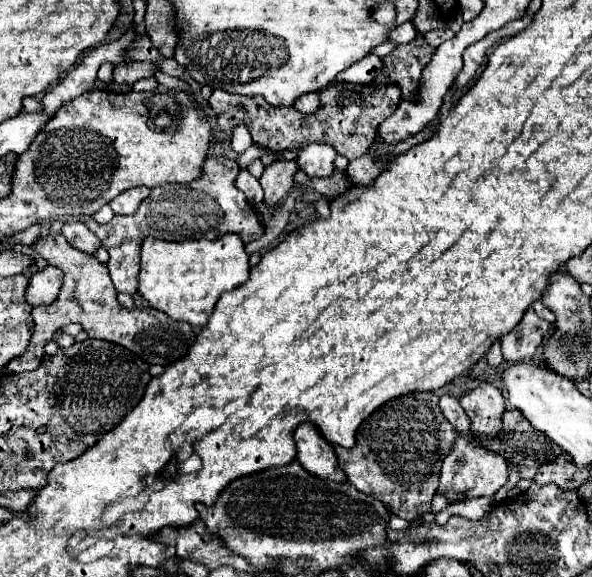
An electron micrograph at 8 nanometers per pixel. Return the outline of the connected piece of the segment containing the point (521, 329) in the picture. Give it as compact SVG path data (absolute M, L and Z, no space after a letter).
M524 313L522 321L506 335L500 337L502 341L502 355L506 363L518 363L522 359L532 357L538 347L542 345L544 335L548 335L550 323L540 319L536 313Z

